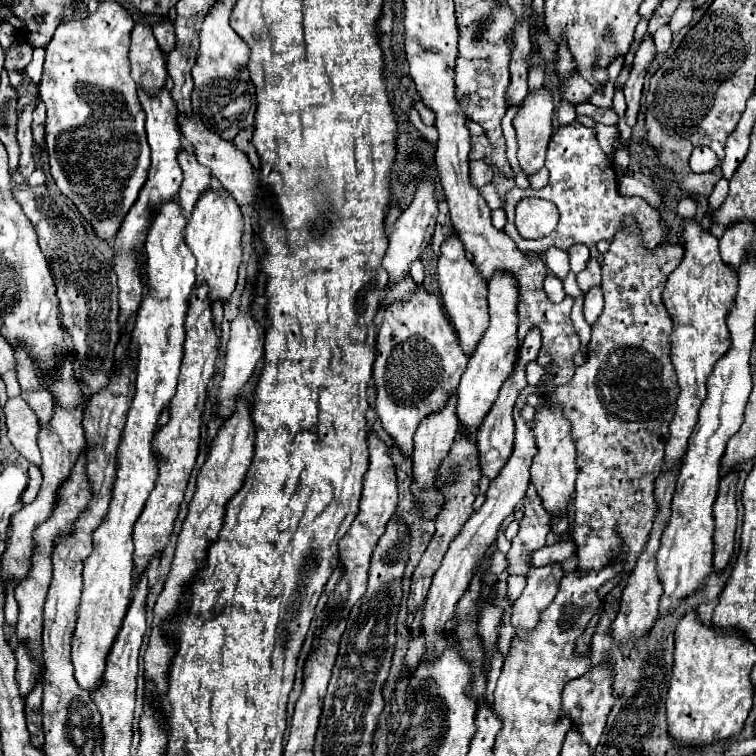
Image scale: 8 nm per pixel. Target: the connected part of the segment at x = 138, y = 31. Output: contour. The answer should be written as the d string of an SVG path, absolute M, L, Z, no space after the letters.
M135 24L131 32L131 76L145 92L155 96L167 80L165 56L147 24Z

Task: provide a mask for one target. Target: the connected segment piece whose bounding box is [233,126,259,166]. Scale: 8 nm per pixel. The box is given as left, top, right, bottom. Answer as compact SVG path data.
M249 126L249 128L243 128L243 130L235 136L233 142L235 142L237 148L241 148L241 150L249 156L249 160L251 160L253 166L259 166L259 156L257 156L257 152L255 152L253 144L251 144L251 136L253 136L253 128Z

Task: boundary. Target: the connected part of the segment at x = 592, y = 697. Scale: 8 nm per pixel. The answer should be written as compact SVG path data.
M601 664L591 668L589 672L585 672L585 676L571 680L563 690L563 710L569 714L571 722L577 726L577 730L591 746L591 750L595 750L595 746L599 744L611 708L613 708L613 664Z

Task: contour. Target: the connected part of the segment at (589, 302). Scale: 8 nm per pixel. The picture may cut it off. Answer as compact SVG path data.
M591 288L589 294L585 294L583 310L585 310L585 320L589 324L593 324L599 318L599 314L603 310L603 292L601 292L601 288Z

